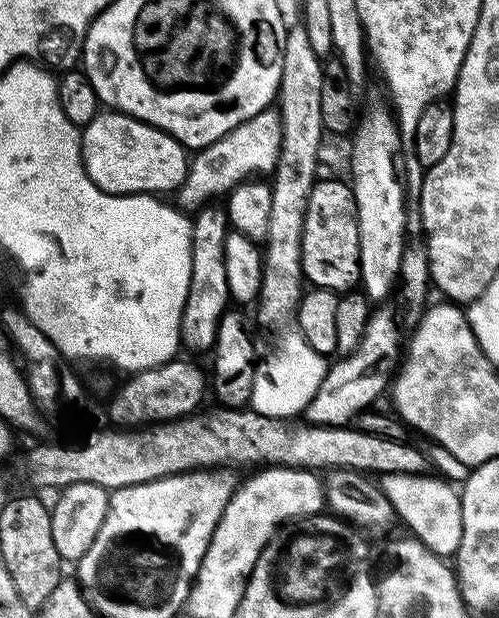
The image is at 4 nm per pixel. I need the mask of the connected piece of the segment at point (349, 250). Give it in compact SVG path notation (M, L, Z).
M317 179L306 206L300 239L304 279L311 287L328 288L337 294L351 293L361 283L359 220L351 187L340 180Z

